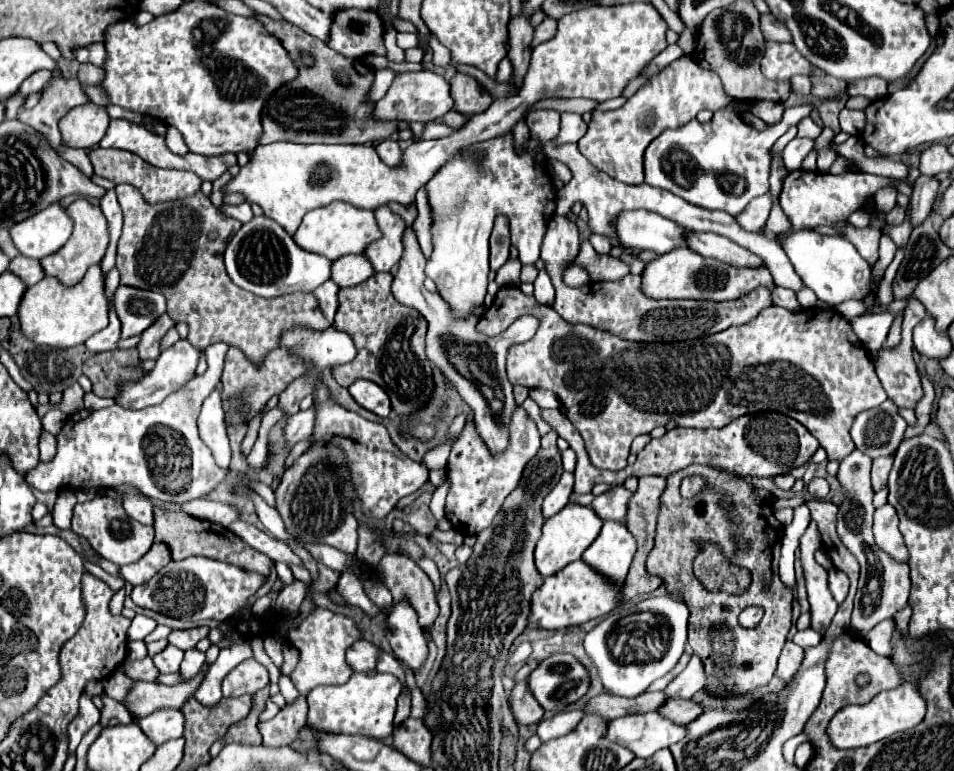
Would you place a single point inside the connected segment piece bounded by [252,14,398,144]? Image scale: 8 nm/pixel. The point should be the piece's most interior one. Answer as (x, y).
(314, 107)

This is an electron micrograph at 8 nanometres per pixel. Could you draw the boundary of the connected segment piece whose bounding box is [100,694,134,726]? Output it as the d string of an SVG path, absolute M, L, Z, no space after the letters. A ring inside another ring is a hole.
M102 694L100 698L102 698L102 710L100 710L100 712L102 712L102 718L100 718L102 726L106 726L110 718L118 718L120 724L132 724L132 722L134 722L134 718L128 714L128 710L126 710L120 702L112 700L112 698L106 696L106 694Z

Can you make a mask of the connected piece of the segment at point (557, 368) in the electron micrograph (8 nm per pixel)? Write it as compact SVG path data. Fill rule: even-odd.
M506 286L496 292L492 306L482 314L476 328L482 334L496 336L524 314L536 316L540 326L528 342L516 344L508 350L508 378L512 384L518 382L526 388L552 390L586 442L590 462L602 470L622 470L632 440L658 426L666 426L668 422L682 420L684 428L724 428L732 418L766 410L776 410L802 422L828 452L828 460L842 462L852 450L856 450L850 436L856 414L864 408L882 404L888 398L874 372L874 364L868 360L868 350L852 332L850 322L834 310L806 308L794 314L780 306L768 306L752 318L752 322L732 326L720 334L688 342L644 344L622 340L592 326L570 324L552 306L536 302L534 296L522 294L516 286Z

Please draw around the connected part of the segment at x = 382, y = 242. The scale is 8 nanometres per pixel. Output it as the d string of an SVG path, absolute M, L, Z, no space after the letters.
M380 206L376 212L376 222L380 226L382 238L372 242L368 250L364 250L364 256L370 258L370 264L374 272L390 272L394 264L398 264L402 256L402 232L404 232L404 220L390 212L388 206Z

